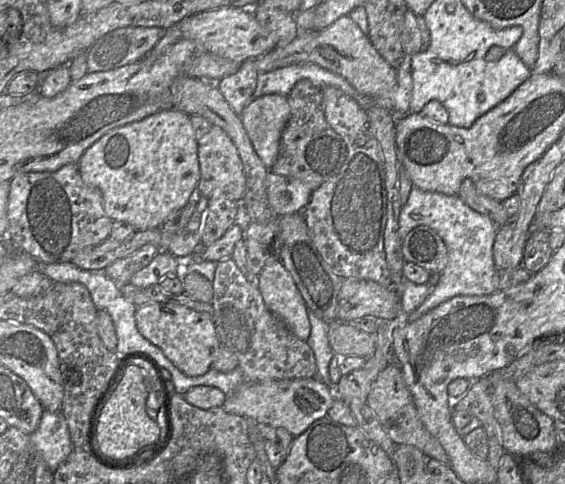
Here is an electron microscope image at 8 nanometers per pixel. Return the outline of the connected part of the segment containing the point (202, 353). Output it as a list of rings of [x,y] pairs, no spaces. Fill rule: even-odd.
[[[149,302],[136,308],[135,320],[136,327],[141,335],[157,346],[174,366],[186,376],[201,376],[212,368],[220,342],[210,314],[200,313],[174,303]]]

